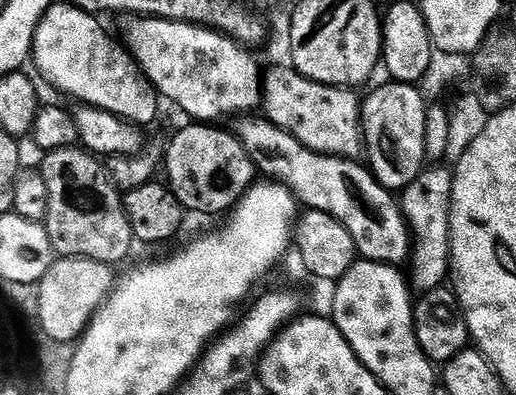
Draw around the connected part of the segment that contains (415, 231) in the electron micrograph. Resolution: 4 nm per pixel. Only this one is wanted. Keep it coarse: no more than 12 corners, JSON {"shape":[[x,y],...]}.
{"shape":[[435,164],[399,196],[409,280],[424,292],[451,270],[453,174]]}

